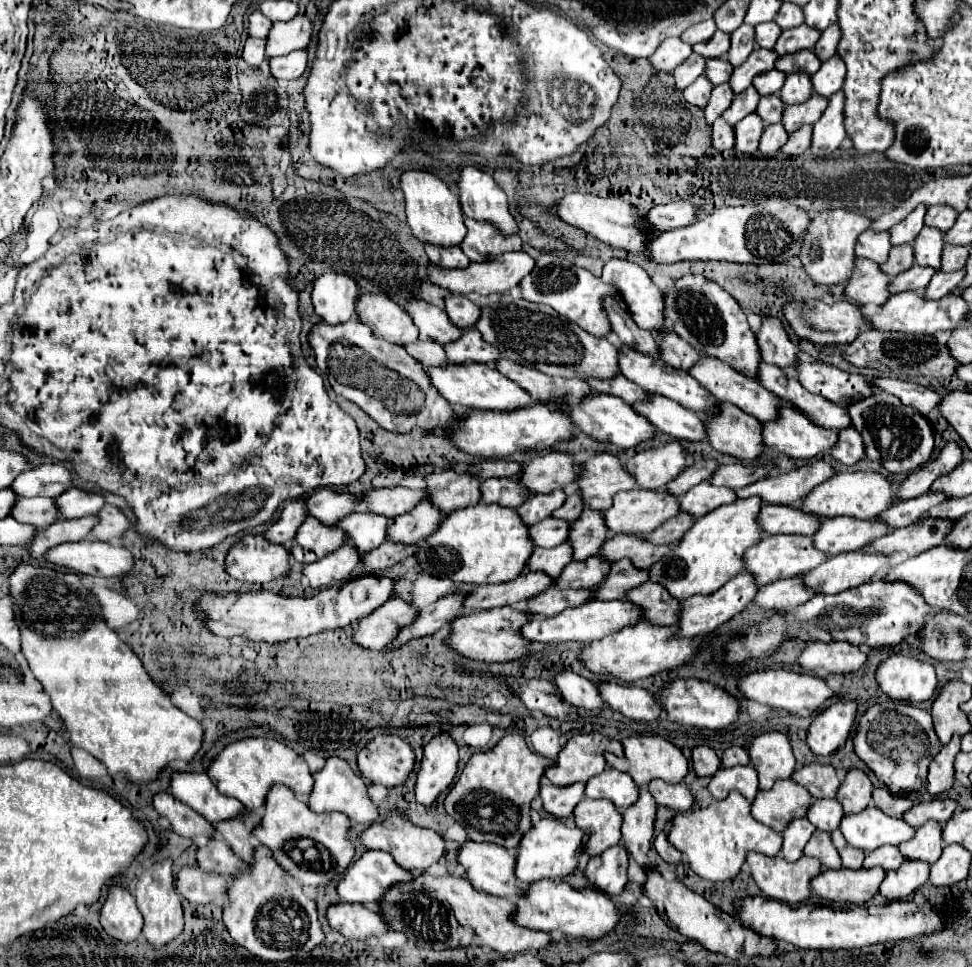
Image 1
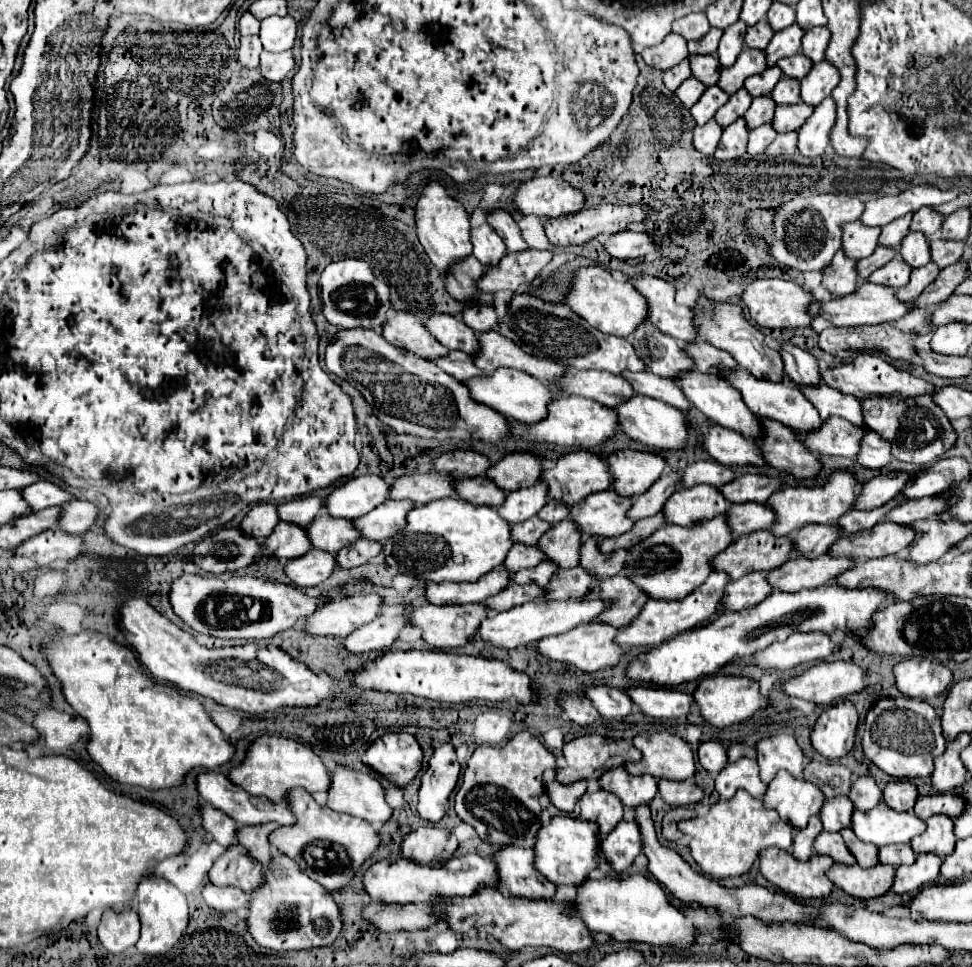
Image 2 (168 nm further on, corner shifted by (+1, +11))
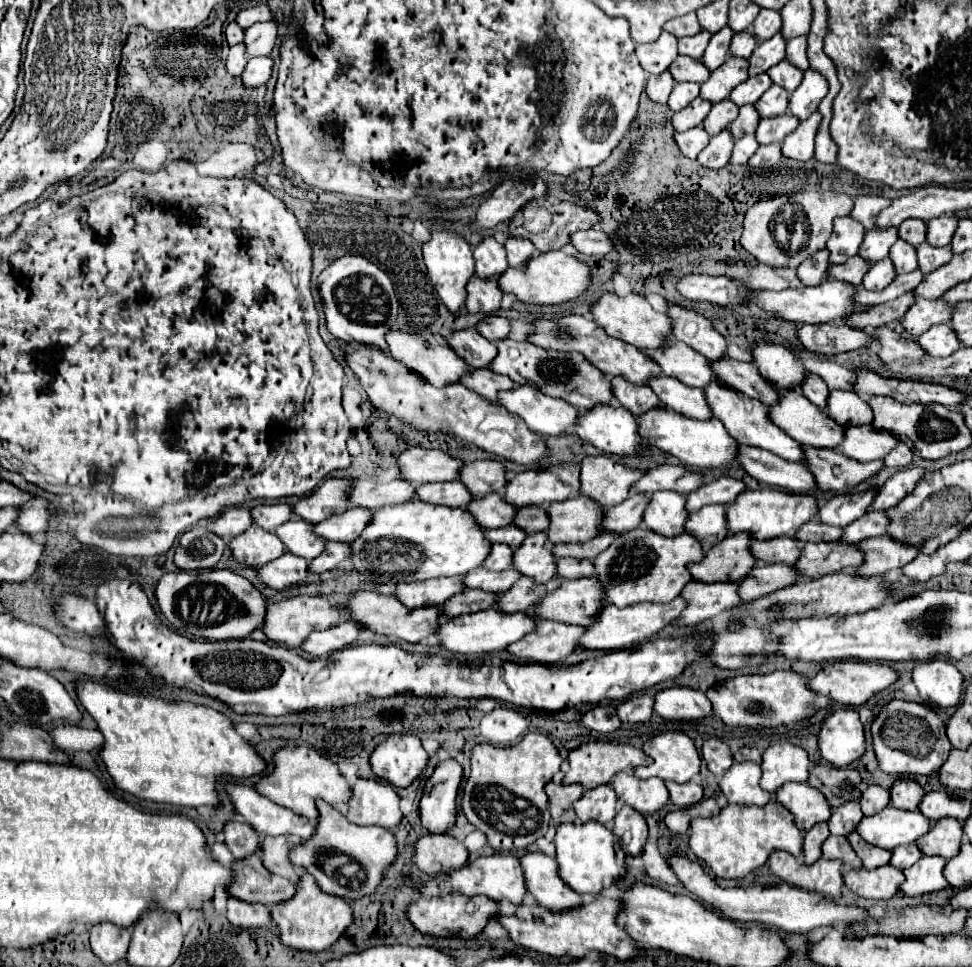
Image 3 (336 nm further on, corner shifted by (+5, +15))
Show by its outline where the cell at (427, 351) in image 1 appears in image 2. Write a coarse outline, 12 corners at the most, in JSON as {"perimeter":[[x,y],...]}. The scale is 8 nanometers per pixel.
{"perimeter":[[450,352],[436,362],[460,382],[486,376],[464,352]]}

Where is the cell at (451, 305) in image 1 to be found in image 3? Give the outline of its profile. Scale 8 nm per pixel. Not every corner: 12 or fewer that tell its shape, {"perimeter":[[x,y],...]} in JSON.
{"perimeter":[[490,314],[476,324],[484,338],[508,336],[506,318]]}

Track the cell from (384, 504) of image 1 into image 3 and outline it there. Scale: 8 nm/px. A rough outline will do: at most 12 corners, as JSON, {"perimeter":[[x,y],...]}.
{"perimeter":[[328,478],[294,512],[322,522],[348,510],[352,478]]}

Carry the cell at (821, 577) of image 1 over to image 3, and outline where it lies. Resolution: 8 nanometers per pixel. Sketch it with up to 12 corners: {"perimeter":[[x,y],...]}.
{"perimeter":[[758,564],[740,582],[752,602],[792,586],[800,574],[790,564]]}

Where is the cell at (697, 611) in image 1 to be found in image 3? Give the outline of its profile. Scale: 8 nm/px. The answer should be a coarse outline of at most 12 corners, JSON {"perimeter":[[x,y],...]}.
{"perimeter":[[642,602],[606,606],[580,646],[628,648],[674,624],[686,606]]}

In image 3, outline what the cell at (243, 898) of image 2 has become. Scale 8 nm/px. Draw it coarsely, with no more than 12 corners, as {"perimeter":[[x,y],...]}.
{"perimeter":[[228,898],[226,918],[240,928],[268,926],[270,906]]}

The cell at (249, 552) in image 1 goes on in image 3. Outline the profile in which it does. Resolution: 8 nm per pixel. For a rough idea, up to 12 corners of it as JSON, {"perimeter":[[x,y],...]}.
{"perimeter":[[202,526],[182,534],[174,564],[186,572],[216,568],[230,548]]}

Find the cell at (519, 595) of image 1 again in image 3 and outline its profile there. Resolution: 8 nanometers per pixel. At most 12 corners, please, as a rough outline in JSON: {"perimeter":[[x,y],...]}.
{"perimeter":[[462,578],[400,582],[396,596],[408,608],[440,606],[464,592]]}

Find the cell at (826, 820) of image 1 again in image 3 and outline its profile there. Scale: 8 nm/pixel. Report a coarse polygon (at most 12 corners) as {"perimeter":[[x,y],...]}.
{"perimeter":[[858,802],[832,810],[828,820],[836,836],[856,830],[860,814]]}

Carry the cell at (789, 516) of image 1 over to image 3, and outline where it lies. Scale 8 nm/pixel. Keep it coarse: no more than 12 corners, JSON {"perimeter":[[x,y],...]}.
{"perimeter":[[710,504],[690,514],[686,532],[704,544],[728,534],[726,506]]}

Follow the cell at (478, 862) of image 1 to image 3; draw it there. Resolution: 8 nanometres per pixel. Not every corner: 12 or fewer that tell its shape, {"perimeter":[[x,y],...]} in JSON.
{"perimeter":[[542,852],[518,860],[526,890],[560,912],[582,898],[560,880],[556,860]]}

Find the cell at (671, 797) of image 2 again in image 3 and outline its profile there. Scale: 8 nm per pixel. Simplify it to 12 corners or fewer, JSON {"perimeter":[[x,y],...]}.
{"perimeter":[[698,780],[666,782],[670,802],[686,808],[702,800]]}

